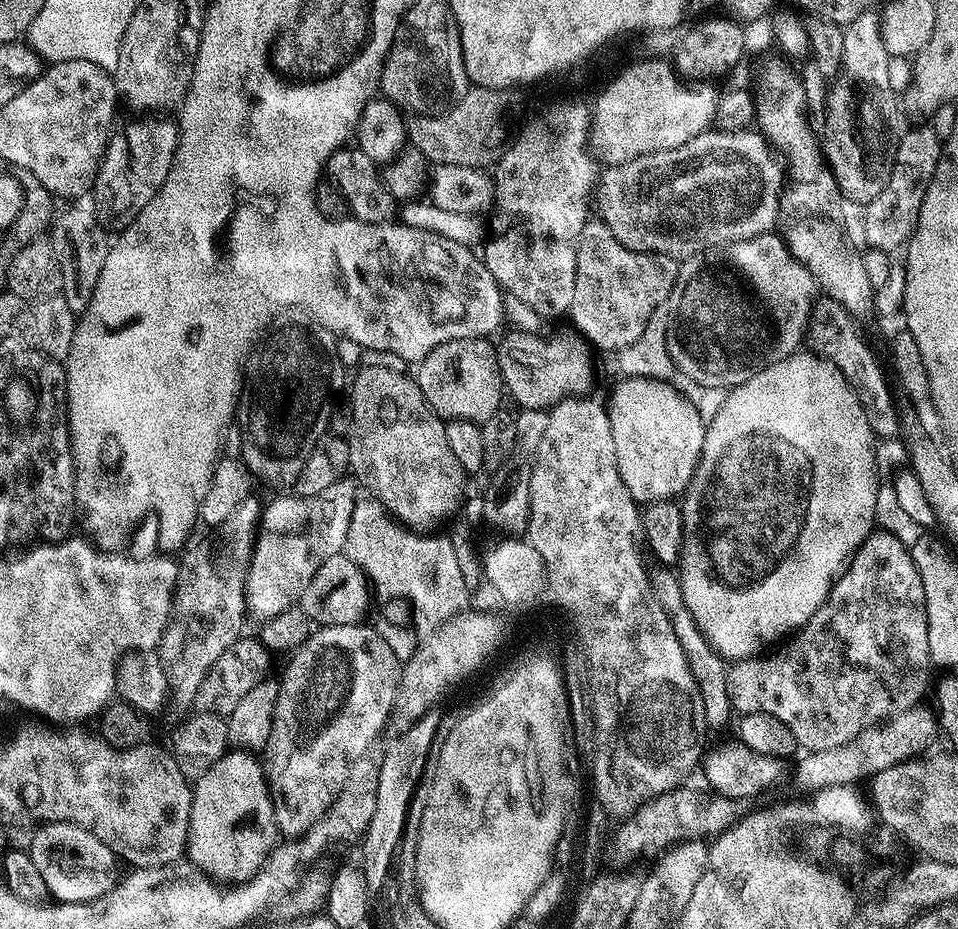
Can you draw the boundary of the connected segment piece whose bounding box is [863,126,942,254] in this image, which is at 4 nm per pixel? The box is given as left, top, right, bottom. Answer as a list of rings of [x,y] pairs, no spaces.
[[[931,126],[912,128],[901,135],[894,166],[890,170],[890,182],[882,186],[882,194],[874,198],[863,209],[864,240],[868,248],[880,250],[889,254],[895,253],[895,248],[903,249],[916,231],[918,214],[922,206],[922,198],[926,198],[926,190],[936,173],[936,167],[942,155],[942,141],[934,134]]]

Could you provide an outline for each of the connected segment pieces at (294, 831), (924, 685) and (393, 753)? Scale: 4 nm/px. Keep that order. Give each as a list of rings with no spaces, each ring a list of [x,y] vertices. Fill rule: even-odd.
[[[361,622],[350,626],[323,626],[317,627],[312,633],[312,637],[295,652],[291,653],[288,669],[284,672],[284,677],[278,680],[278,698],[274,706],[274,718],[272,719],[272,729],[270,730],[270,742],[262,753],[262,767],[264,779],[268,784],[268,793],[274,806],[274,818],[276,819],[276,831],[284,838],[299,838],[310,831],[322,817],[328,813],[333,802],[338,798],[342,786],[346,782],[346,774],[350,774],[350,766],[354,758],[358,758],[373,742],[381,739],[384,726],[388,722],[388,716],[394,706],[396,691],[400,685],[400,672],[402,661],[396,657],[394,650],[386,646],[386,642],[376,633],[375,627]]]
[[[873,530],[860,549],[852,553],[852,561],[833,584],[826,602],[822,602],[820,609],[784,646],[780,653],[769,651],[749,660],[735,661],[727,669],[726,690],[737,713],[765,712],[786,722],[804,752],[844,746],[868,728],[917,707],[923,701],[920,699],[928,688],[934,665],[927,642],[922,579],[912,561],[909,545],[892,532]]]
[[[433,706],[410,730],[396,735],[383,747],[381,777],[378,778],[377,805],[374,806],[373,817],[370,818],[370,824],[360,840],[362,852],[359,863],[366,875],[367,894],[370,898],[376,897],[376,894],[383,888],[387,876],[389,879],[404,830],[406,809],[412,795],[418,790],[420,776],[423,772],[425,775],[427,771],[431,752],[441,731],[441,710],[441,707]]]

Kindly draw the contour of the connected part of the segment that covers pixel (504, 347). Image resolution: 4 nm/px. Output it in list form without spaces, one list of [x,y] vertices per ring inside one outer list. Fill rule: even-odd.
[[[528,332],[517,340],[504,340],[498,344],[500,358],[500,377],[504,380],[504,387],[509,397],[520,403],[521,409],[543,408],[550,410],[556,404],[573,398],[584,398],[589,395],[594,380],[593,349],[579,335],[548,336],[543,340],[540,336]]]

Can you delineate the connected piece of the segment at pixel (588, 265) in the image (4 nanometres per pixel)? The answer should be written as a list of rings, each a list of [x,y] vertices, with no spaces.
[[[599,222],[585,223],[576,245],[576,273],[574,274],[574,302],[570,309],[570,317],[576,323],[575,331],[593,349],[601,348],[604,352],[615,354],[621,352],[630,342],[638,339],[638,334],[650,322],[650,314],[661,307],[672,293],[678,271],[677,261],[670,256],[659,256],[653,252],[632,252]]]

